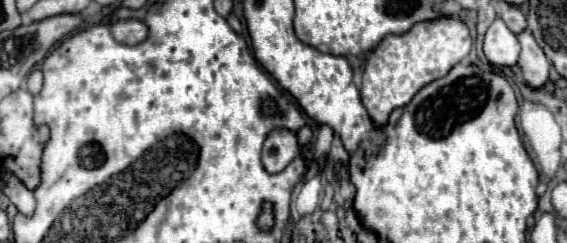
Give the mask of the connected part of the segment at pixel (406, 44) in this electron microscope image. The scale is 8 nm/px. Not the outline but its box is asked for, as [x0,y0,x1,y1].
[362,17,472,127]

